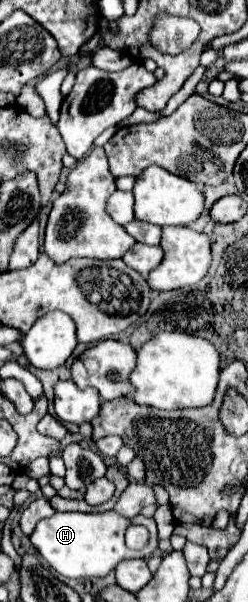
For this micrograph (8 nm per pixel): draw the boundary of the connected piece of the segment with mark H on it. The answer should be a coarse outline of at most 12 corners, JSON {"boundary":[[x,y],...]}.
{"boundary":[[56,512],[30,542],[66,578],[106,576],[126,558],[158,548],[156,520],[146,548],[124,544],[128,520]]}

